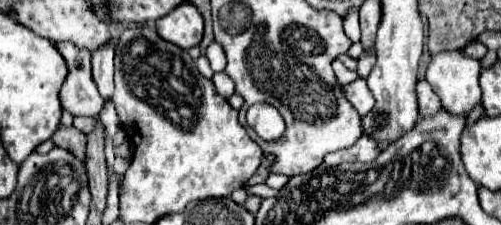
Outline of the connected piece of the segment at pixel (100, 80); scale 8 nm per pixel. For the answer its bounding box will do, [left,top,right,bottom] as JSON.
[92,42,114,100]

